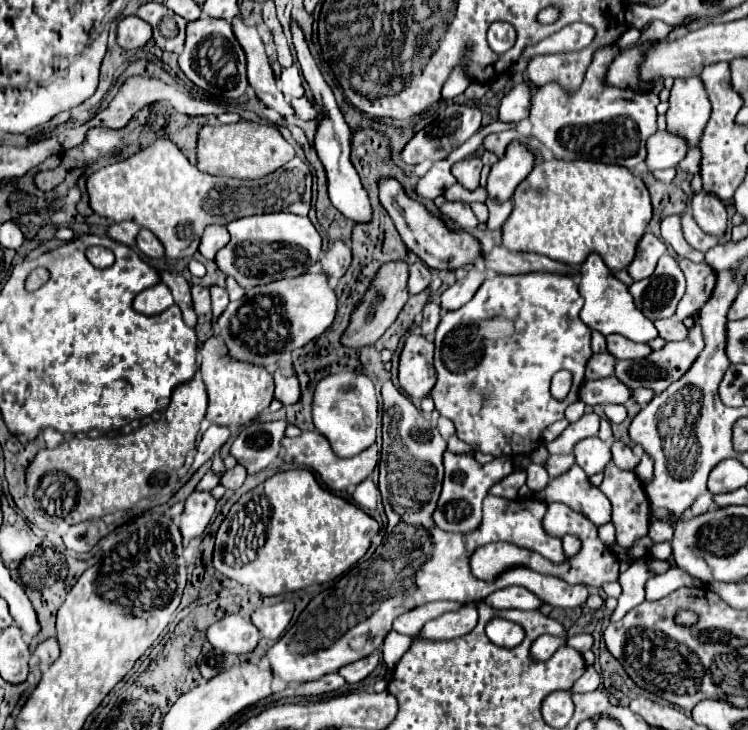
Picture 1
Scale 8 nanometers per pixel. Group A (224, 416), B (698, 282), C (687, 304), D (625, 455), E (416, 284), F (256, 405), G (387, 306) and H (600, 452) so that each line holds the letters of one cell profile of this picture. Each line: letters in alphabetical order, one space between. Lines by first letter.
A F
B C
D
E
G
H

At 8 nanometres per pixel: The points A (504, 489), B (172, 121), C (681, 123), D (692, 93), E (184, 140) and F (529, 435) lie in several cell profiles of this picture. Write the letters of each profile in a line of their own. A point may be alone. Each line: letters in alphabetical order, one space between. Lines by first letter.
A
B E
C D
F

